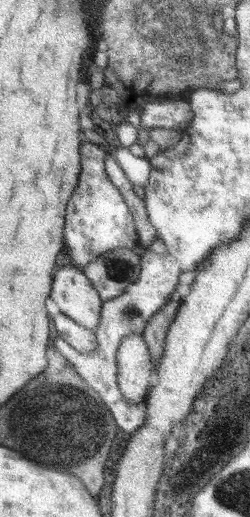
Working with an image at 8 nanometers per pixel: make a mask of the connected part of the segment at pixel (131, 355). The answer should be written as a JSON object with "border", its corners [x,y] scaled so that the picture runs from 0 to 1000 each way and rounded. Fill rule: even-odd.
{"border":[[[572,644],[500,650],[464,681],[464,706],[464,725],[476,729],[500,778],[516,781],[580,778],[616,700]]]}

